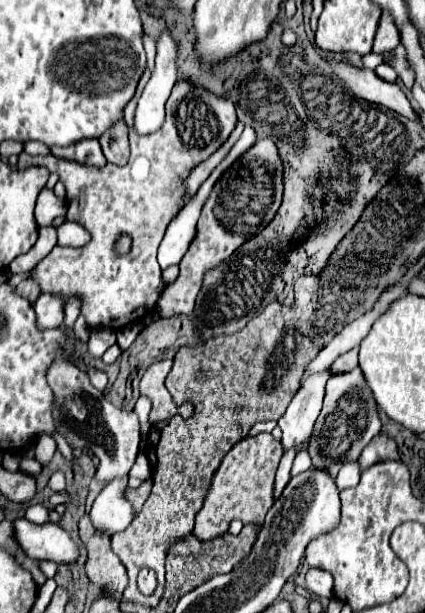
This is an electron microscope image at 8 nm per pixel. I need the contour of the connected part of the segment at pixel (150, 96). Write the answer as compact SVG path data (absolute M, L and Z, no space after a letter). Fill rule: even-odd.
M164 32L158 42L156 68L148 80L134 114L132 130L136 134L152 134L164 124L164 104L176 84L176 42Z

